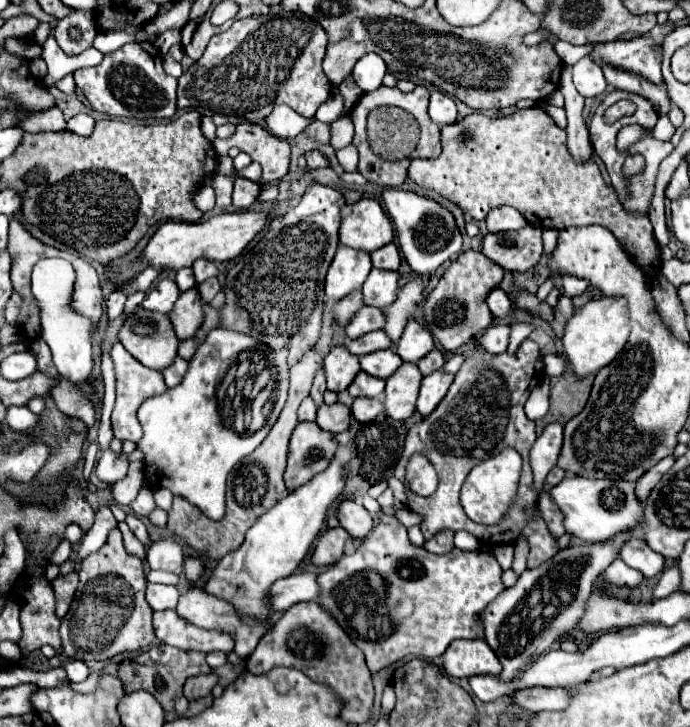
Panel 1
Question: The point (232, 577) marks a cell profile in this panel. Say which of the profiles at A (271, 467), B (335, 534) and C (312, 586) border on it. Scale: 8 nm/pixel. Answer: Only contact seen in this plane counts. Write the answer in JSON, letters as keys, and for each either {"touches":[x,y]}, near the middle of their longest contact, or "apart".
{"A":{"touches":[252,525]},"B":{"touches":[316,540]},"C":{"touches":[272,585]}}

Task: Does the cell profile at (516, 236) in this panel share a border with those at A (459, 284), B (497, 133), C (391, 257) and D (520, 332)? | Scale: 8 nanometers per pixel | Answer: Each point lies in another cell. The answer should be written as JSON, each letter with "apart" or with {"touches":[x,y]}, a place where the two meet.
{"A":{"touches":[492,261]},"B":{"touches":[535,226]},"C":"apart","D":"apart"}

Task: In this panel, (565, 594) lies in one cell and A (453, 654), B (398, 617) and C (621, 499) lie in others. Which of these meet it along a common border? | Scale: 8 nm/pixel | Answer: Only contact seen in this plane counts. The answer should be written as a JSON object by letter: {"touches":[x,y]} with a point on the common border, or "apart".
{"A":{"touches":[495,655]},"B":{"touches":[486,609]},"C":{"touches":[609,538]}}

